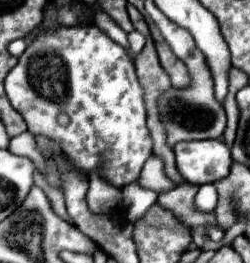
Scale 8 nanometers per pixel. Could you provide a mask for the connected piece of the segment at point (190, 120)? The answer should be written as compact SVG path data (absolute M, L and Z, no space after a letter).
M162 19L160 33L164 35L166 43L170 47L174 47L174 53L178 55L180 61L184 61L184 65L190 69L190 77L192 77L190 89L168 89L168 93L162 95L160 113L162 113L162 123L166 125L166 131L168 131L168 145L172 147L180 141L220 137L226 129L226 113L224 113L224 107L214 99L214 81L212 81L210 67L206 63L206 57L196 47L190 33L178 25L172 25L168 19Z

